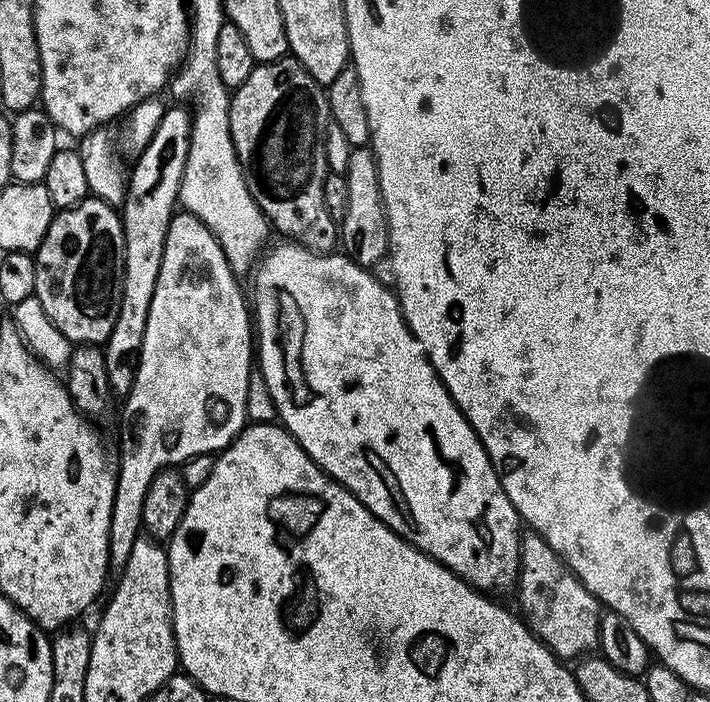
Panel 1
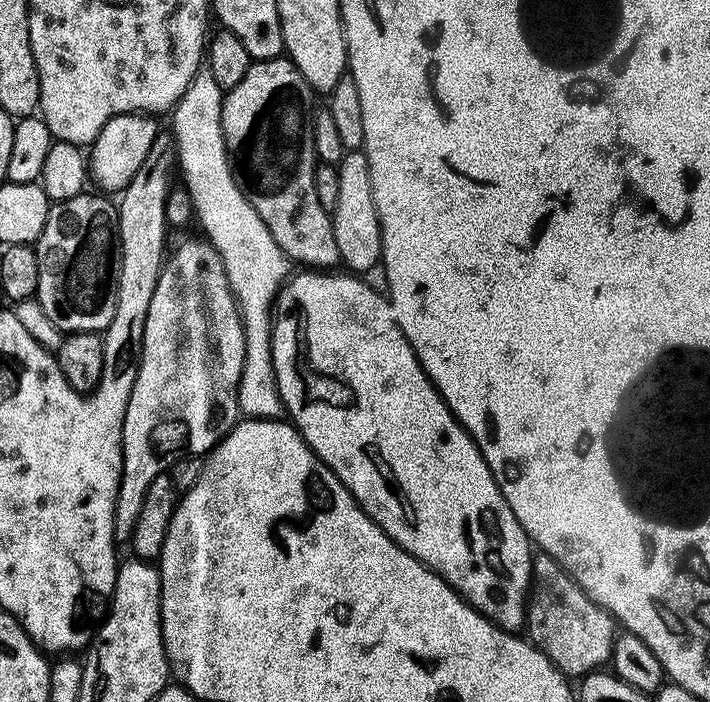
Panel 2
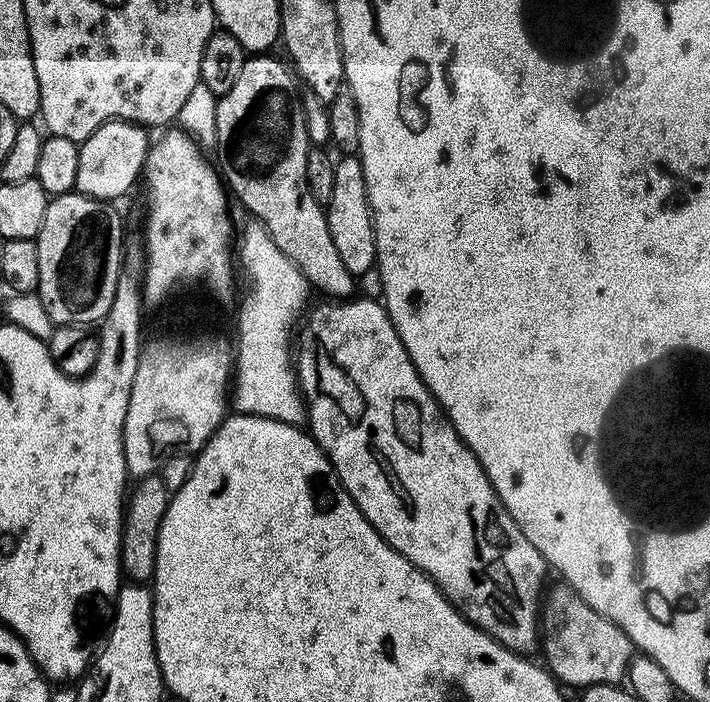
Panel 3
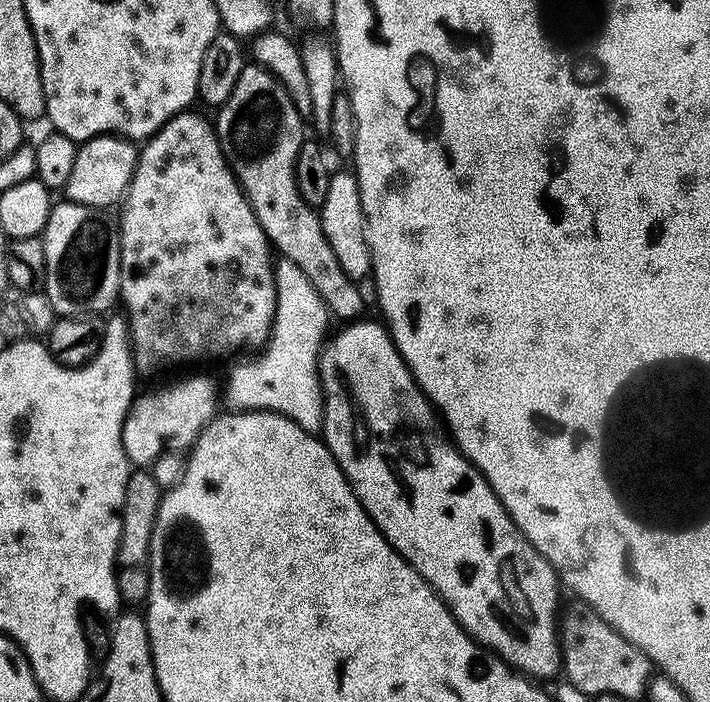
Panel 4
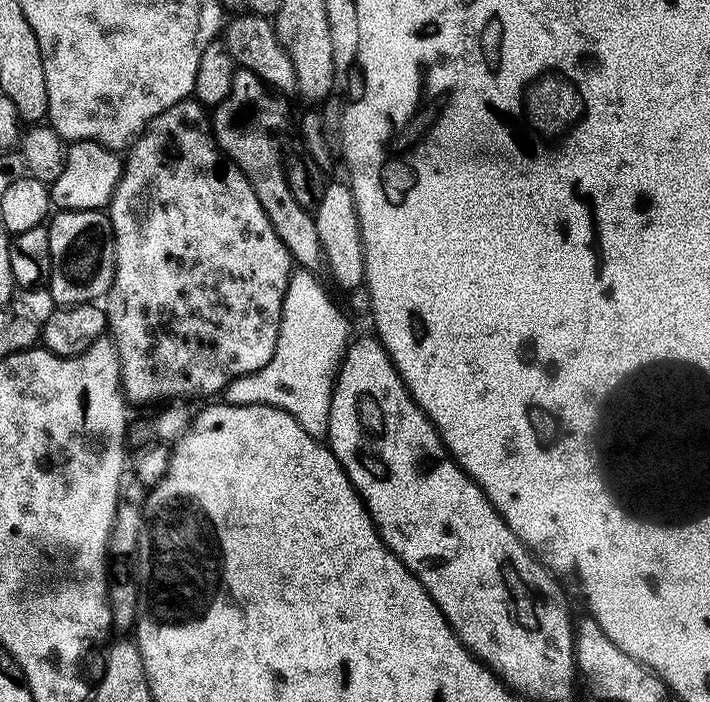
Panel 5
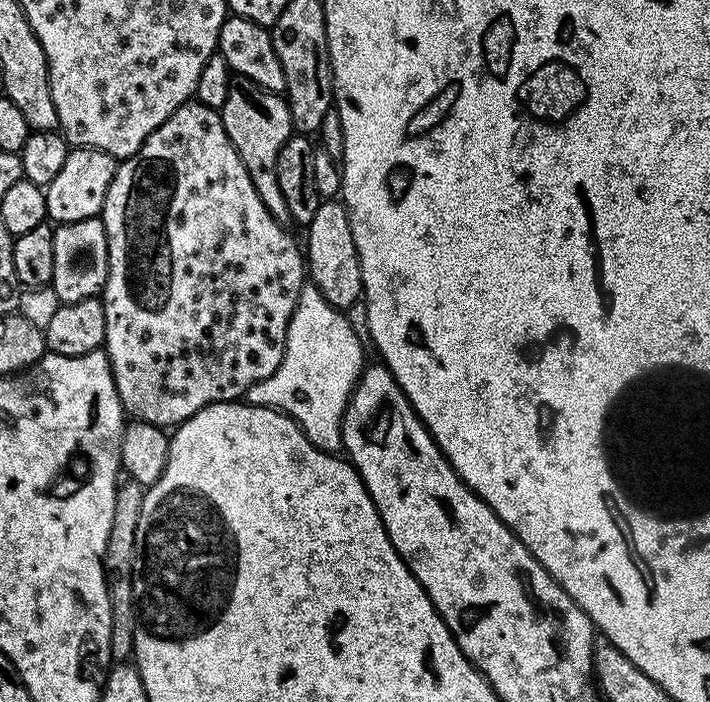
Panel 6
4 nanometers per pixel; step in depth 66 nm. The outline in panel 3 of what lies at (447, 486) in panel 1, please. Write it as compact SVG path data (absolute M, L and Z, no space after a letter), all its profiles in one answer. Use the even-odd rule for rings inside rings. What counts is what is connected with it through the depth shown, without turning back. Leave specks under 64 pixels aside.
M340 298L335 302L320 304L308 316L308 329L300 340L300 349L294 352L294 375L306 405L306 424L310 435L328 455L328 461L343 482L346 491L352 495L354 502L362 510L362 514L376 527L380 535L398 554L405 556L415 568L421 568L435 584L440 585L440 591L448 597L448 601L465 616L471 624L490 634L500 644L505 644L513 652L531 653L531 648L538 644L538 625L542 620L542 593L545 591L544 575L550 572L544 555L522 534L518 522L506 510L506 506L498 498L490 478L484 472L484 467L478 458L464 444L454 426L444 415L443 408L437 404L430 390L422 382L412 359L406 354L402 342L392 325L383 303L380 300L365 298Z

